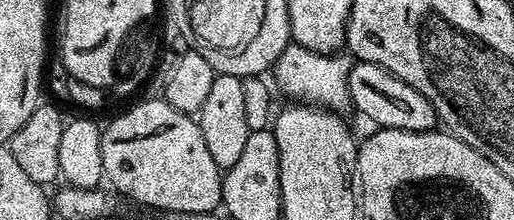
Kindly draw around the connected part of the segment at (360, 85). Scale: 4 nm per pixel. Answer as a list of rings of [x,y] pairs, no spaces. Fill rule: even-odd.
[[[355,61],[348,76],[350,89],[350,106],[358,109],[375,127],[383,130],[407,130],[408,132],[424,132],[433,130],[439,125],[438,114],[432,104],[416,88],[404,84],[396,76],[392,76],[384,68],[371,62]]]

